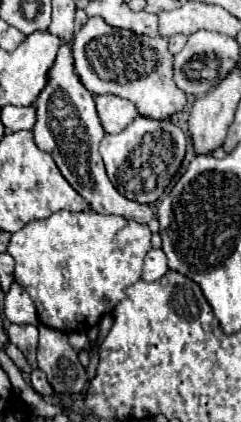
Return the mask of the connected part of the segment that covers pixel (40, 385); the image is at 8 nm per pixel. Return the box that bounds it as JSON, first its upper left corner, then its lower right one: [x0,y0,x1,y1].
[30,370,54,396]

